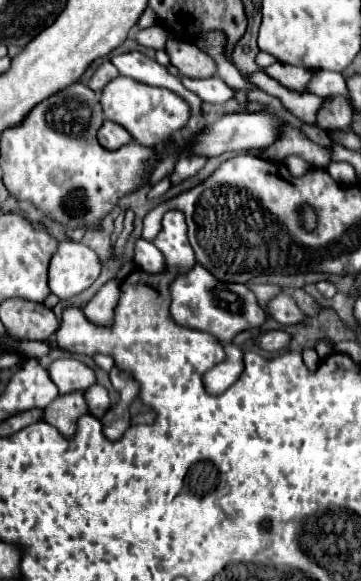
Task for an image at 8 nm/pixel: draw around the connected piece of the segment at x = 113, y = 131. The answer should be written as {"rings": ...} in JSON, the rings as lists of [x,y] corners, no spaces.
{"rings":[[[105,121],[103,129],[99,129],[99,143],[109,149],[109,151],[115,151],[123,145],[127,145],[129,141],[133,141],[133,137],[129,135],[127,129],[123,129],[119,123],[115,121]]]}

